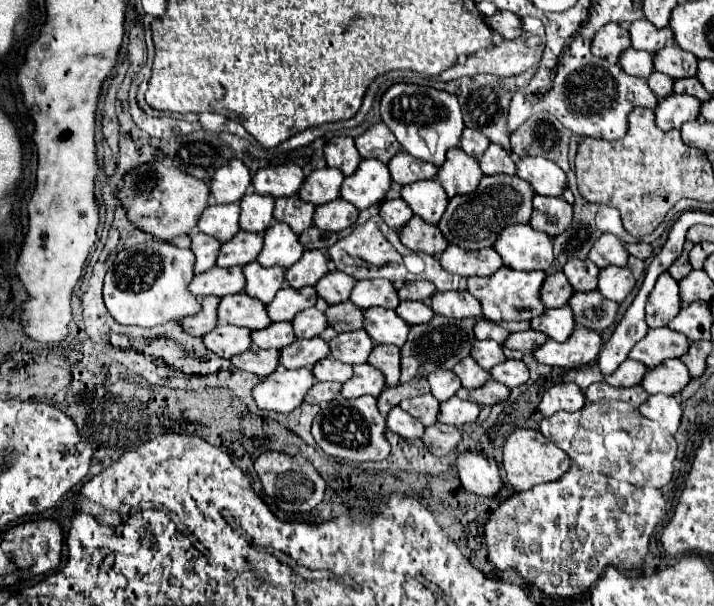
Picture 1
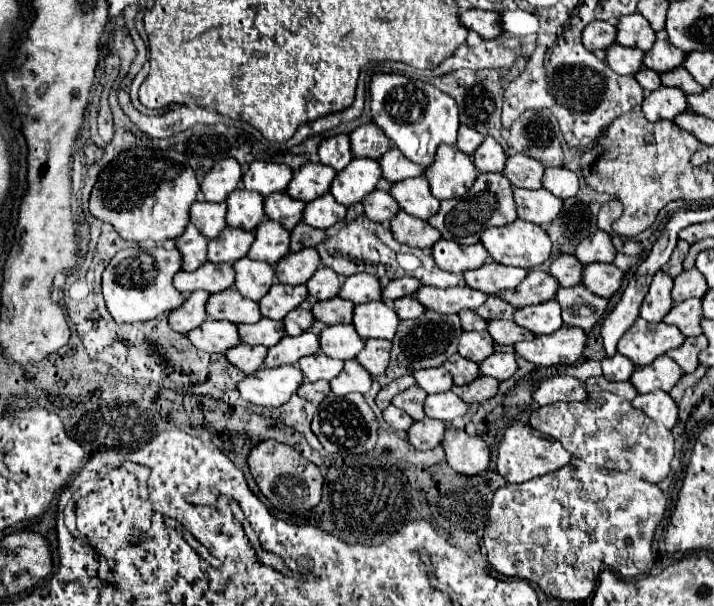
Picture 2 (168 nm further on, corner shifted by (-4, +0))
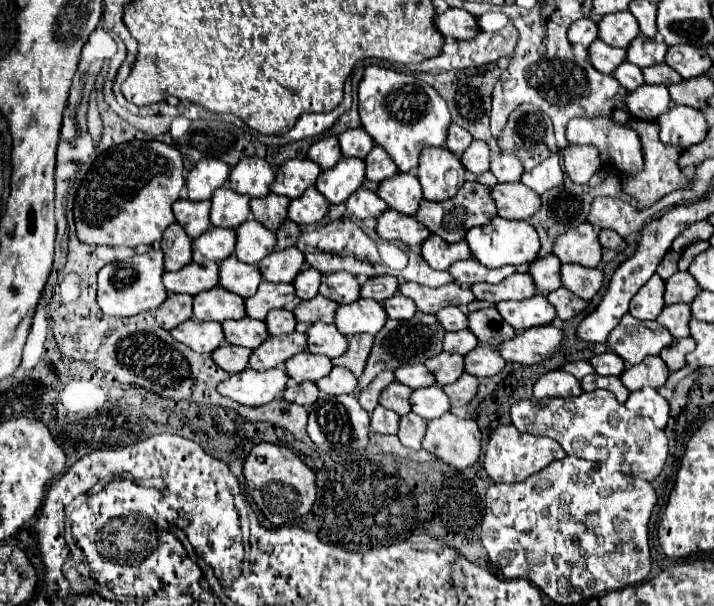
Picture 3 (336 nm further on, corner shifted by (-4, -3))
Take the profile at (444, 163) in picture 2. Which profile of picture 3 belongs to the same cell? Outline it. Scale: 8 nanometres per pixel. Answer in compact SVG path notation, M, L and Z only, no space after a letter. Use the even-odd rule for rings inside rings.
M428 146L420 154L418 180L422 184L422 194L426 200L444 202L462 188L466 168L460 164L460 158L448 152L444 146Z

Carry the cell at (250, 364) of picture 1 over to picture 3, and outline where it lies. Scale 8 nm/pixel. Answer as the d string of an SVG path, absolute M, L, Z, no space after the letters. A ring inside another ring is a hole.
M222 344L214 354L214 362L224 368L228 374L238 374L242 370L248 368L248 360L250 360L252 350L250 348L240 348L240 346L232 346L232 344Z

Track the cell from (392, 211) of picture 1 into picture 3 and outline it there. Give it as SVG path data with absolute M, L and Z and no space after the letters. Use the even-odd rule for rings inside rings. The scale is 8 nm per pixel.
M358 188L354 192L354 196L350 196L346 200L346 210L352 216L360 218L360 220L364 220L364 218L378 218L386 208L388 206L384 204L384 200L380 200L376 196L376 192L370 192L366 188Z

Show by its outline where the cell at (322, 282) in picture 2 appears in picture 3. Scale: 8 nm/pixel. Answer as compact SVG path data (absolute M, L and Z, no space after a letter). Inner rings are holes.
M304 268L294 280L296 296L302 300L310 300L310 298L318 296L320 284L322 284L322 274L316 272L314 268Z

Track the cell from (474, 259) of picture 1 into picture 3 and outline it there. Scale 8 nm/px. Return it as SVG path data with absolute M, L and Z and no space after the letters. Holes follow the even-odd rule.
M432 234L422 244L422 256L434 270L446 270L446 268L450 268L450 264L454 264L458 260L472 258L472 252L466 242L448 244L448 242L440 240L440 236Z

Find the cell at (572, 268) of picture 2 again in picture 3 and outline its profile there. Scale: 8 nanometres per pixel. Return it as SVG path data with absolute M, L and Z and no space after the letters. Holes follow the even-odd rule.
M550 254L546 258L540 258L530 264L530 274L534 278L534 284L538 286L540 294L552 292L560 288L560 260L556 254Z

